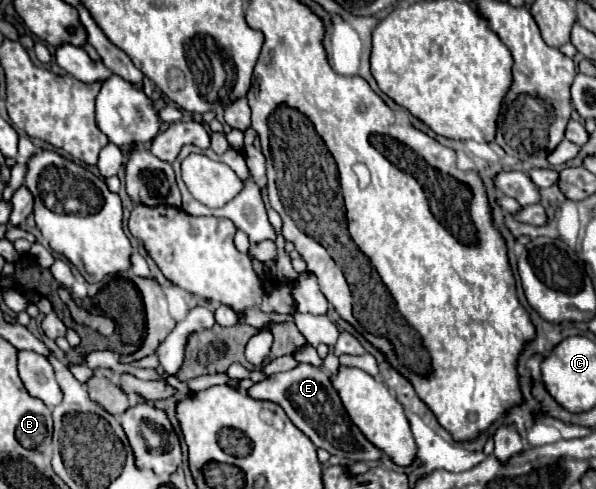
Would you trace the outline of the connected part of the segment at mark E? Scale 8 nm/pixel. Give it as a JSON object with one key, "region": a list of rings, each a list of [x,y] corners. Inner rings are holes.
{"region":[[[300,364],[288,372],[272,374],[264,382],[254,384],[248,394],[258,400],[270,400],[284,408],[288,418],[294,422],[296,428],[300,428],[318,448],[328,450],[332,456],[338,456],[342,460],[350,462],[378,462],[382,458],[380,448],[376,448],[362,432],[356,428],[356,424],[348,418],[338,392],[334,390],[330,376],[324,374],[320,368],[314,368],[310,364]]]}

